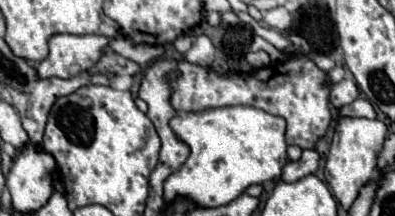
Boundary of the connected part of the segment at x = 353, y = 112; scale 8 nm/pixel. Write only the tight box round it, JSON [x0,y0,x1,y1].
[341,99,377,119]

